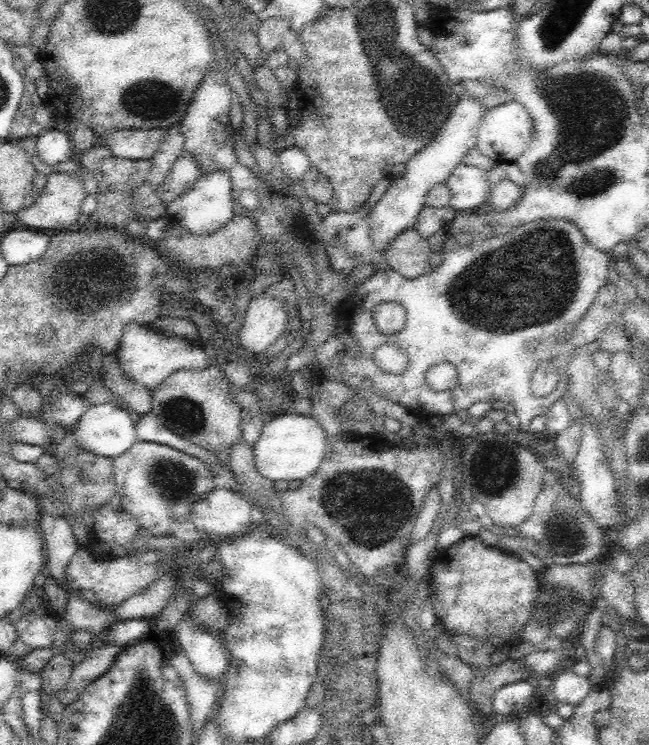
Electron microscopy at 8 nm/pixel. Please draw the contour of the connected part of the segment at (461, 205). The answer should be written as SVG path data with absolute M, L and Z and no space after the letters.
M460 164L446 180L450 193L449 205L458 213L468 213L486 203L492 187L486 174L476 166Z

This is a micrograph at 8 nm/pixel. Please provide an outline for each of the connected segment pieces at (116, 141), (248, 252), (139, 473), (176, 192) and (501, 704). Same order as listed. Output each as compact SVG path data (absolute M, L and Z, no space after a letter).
M166 128L124 129L102 134L101 138L105 139L106 146L112 149L117 158L149 160L158 152L166 133Z
M234 213L224 228L215 230L206 236L196 236L189 233L183 226L173 225L168 233L168 237L157 240L156 249L167 250L172 263L180 261L180 265L184 265L191 271L218 271L223 265L229 265L233 269L242 265L248 267L260 244L258 224L255 222L253 213L246 216Z
M136 441L126 452L113 459L113 471L115 492L122 500L120 508L138 519L139 526L148 528L159 537L170 535L170 526L174 526L176 520L188 517L194 502L216 487L215 474L205 462L181 450L157 442Z
M185 152L174 162L171 172L157 186L156 192L164 202L170 202L192 188L200 175L202 175L200 165L196 159L192 159L192 156L188 155L188 152Z
M525 678L524 680L513 682L511 685L503 686L494 695L492 702L494 712L513 716L532 697L534 689L532 678Z

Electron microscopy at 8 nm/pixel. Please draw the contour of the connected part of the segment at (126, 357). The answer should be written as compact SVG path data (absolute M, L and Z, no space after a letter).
M132 322L124 326L120 346L115 353L118 357L118 363L124 369L124 375L150 390L162 384L165 378L168 378L180 368L198 368L204 362L204 350L202 348L192 346L190 342L183 338L154 332L148 326Z

